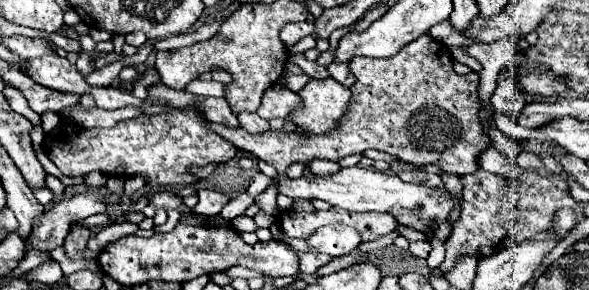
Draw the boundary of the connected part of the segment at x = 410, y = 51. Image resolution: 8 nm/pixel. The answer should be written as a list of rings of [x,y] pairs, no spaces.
[[[423,35],[403,47],[395,57],[353,57],[349,67],[357,79],[351,87],[351,105],[347,117],[341,119],[339,129],[329,135],[301,137],[289,129],[253,135],[241,127],[231,129],[229,125],[217,125],[211,121],[207,121],[207,127],[231,141],[239,151],[263,159],[275,167],[277,173],[285,173],[293,163],[309,163],[313,159],[339,161],[363,153],[365,149],[385,151],[417,167],[423,167],[423,161],[425,165],[433,163],[459,177],[479,169],[479,155],[491,147],[491,137],[479,121],[479,75],[457,75],[453,71],[449,47],[431,39],[431,35]]]

